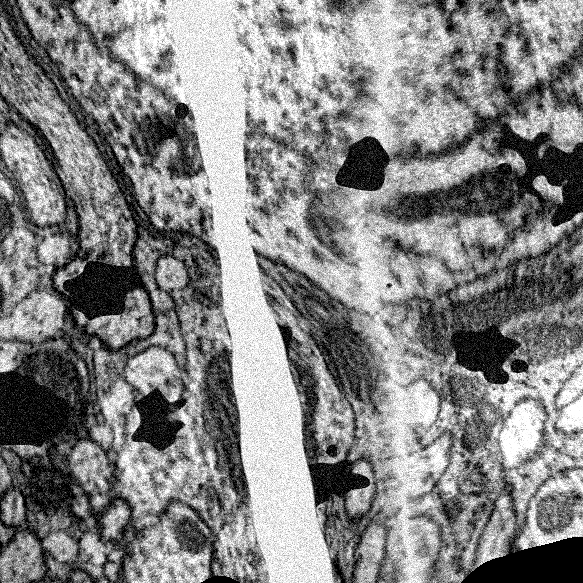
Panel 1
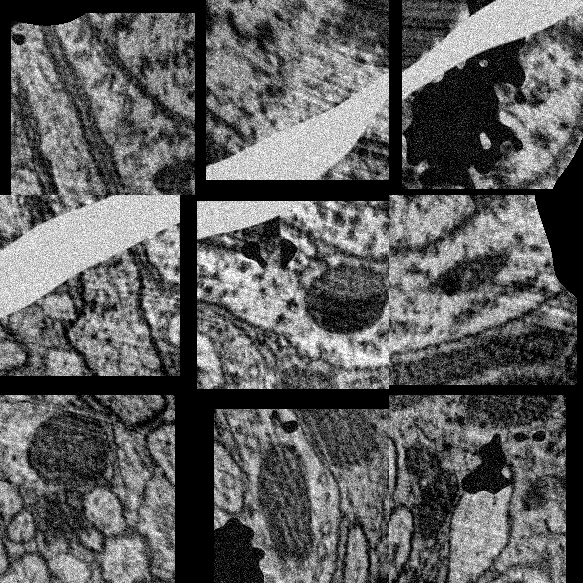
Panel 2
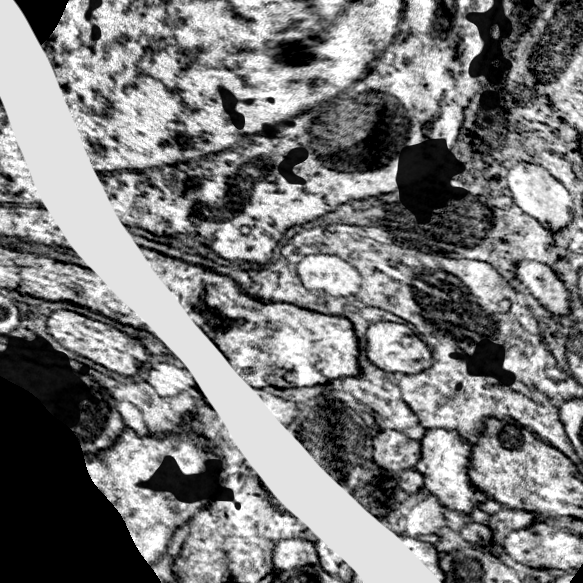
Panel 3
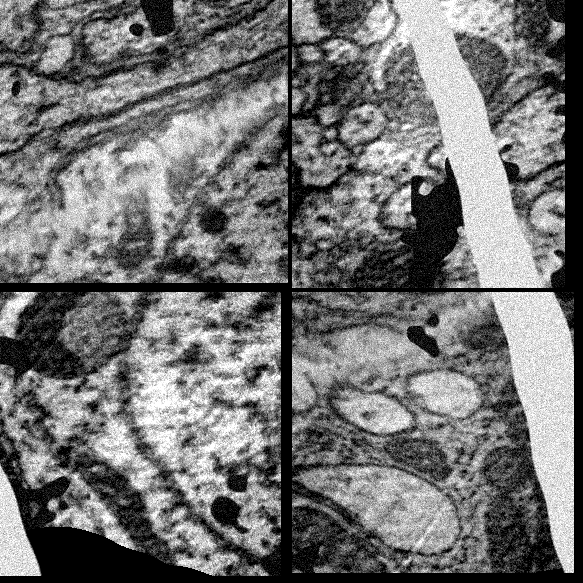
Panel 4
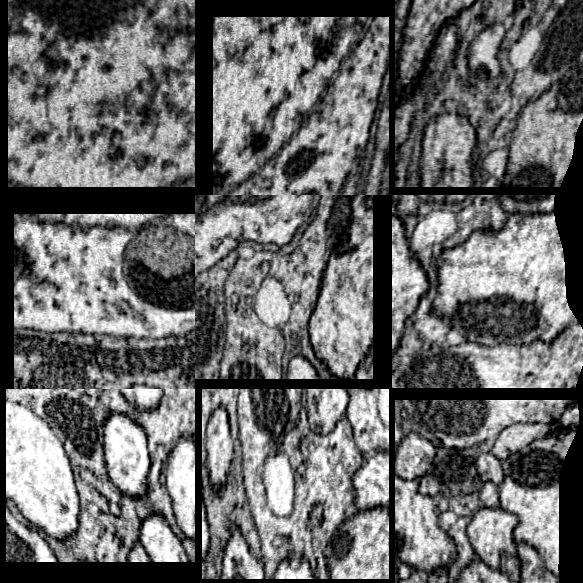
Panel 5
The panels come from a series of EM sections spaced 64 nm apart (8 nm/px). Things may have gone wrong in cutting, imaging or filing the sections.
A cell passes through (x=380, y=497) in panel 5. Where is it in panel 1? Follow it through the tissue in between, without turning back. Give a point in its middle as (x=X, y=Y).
(x=114, y=521)

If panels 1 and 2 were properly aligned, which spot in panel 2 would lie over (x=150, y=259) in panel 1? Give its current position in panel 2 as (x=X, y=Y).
(x=159, y=313)

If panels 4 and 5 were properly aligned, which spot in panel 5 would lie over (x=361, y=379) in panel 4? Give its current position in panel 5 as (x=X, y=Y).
(x=164, y=475)

